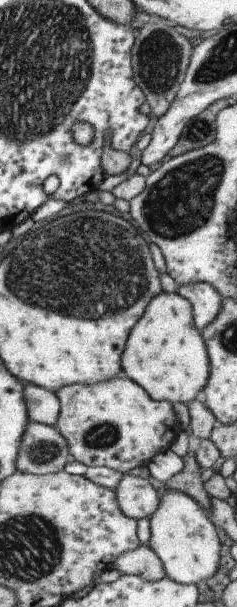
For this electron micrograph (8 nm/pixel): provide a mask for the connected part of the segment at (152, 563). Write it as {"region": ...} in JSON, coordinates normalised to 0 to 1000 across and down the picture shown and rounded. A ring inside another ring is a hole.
{"region":[[[586,898],[553,909],[519,909],[494,916],[494,923],[477,923],[473,936],[511,944],[591,949],[629,959],[696,952],[679,923],[620,898]]]}

